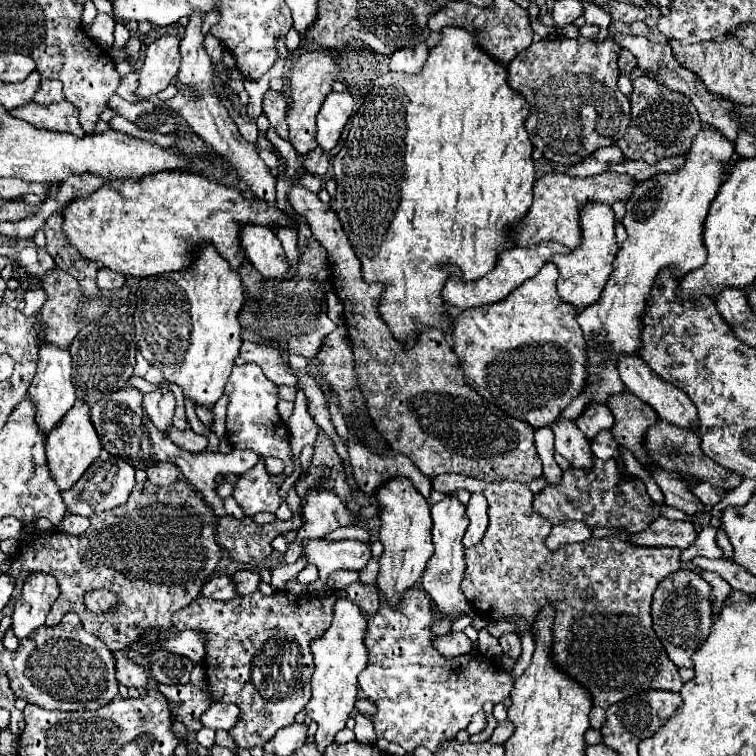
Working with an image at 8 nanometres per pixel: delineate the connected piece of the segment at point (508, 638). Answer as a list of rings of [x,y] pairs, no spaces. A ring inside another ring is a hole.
[[[507,632],[499,638],[499,644],[503,648],[503,654],[511,656],[511,658],[519,658],[521,654],[521,638],[515,632]]]

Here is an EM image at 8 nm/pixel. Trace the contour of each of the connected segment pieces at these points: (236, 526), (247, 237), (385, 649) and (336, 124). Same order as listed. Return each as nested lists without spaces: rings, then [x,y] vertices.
[[[301,508],[293,512],[289,520],[275,520],[271,524],[255,524],[251,516],[241,520],[233,516],[219,518],[217,542],[229,552],[231,558],[245,562],[247,566],[257,566],[263,558],[271,554],[271,540],[289,530],[301,528]]]
[[[243,226],[241,242],[249,262],[263,278],[281,278],[287,274],[289,260],[273,230],[267,230],[267,226]]]
[[[421,588],[407,590],[399,604],[389,604],[385,600],[379,602],[379,610],[369,618],[365,644],[369,650],[367,668],[359,674],[359,688],[365,698],[377,706],[377,714],[373,718],[377,738],[385,738],[389,742],[397,742],[407,752],[423,746],[431,752],[437,752],[443,742],[453,740],[455,734],[471,722],[471,718],[483,708],[485,702],[505,702],[513,688],[513,670],[503,670],[495,666],[489,658],[485,658],[479,650],[471,650],[469,654],[459,654],[453,658],[445,658],[435,646],[431,626],[437,622],[435,610],[431,610],[431,600],[423,594]]]
[[[331,92],[317,114],[317,144],[329,152],[335,148],[353,110],[353,96],[349,92]]]

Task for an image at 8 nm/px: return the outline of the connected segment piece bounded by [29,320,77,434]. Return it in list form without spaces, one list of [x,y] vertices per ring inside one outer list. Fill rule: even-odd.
[[[39,320],[39,362],[37,362],[37,374],[29,388],[29,396],[37,402],[37,418],[35,418],[37,424],[43,428],[45,434],[49,434],[53,426],[71,410],[77,396],[75,396],[75,386],[71,382],[71,368],[73,368],[71,354],[69,350],[51,346],[45,340],[45,332],[47,332],[47,326]]]

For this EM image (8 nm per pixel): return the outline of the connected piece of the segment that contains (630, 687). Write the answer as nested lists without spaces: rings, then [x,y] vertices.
[[[445,473],[431,480],[433,490],[447,494],[459,488],[483,494],[489,502],[489,528],[479,542],[479,546],[465,548],[465,578],[461,582],[461,592],[469,600],[475,612],[485,620],[509,620],[513,614],[525,616],[529,626],[543,604],[553,602],[557,616],[553,624],[553,662],[581,682],[591,694],[593,704],[599,708],[609,708],[611,704],[639,694],[641,690],[671,690],[679,692],[683,680],[677,674],[677,666],[669,660],[661,640],[651,626],[651,600],[653,592],[663,578],[681,568],[679,548],[651,548],[635,546],[625,532],[607,538],[589,538],[587,542],[575,542],[561,546],[551,552],[545,546],[545,538],[551,524],[535,514],[531,500],[533,492],[527,484],[519,482],[481,482],[467,478],[463,474]]]

